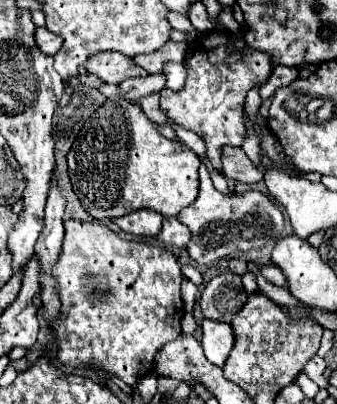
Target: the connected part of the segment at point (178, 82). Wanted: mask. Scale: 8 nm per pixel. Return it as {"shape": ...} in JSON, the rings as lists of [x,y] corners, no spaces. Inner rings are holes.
{"shape":[[[167,62],[163,70],[165,70],[165,76],[167,76],[167,84],[165,84],[165,88],[169,88],[169,90],[173,90],[173,92],[177,92],[177,90],[181,90],[181,88],[185,86],[187,70],[185,70],[185,66],[183,66],[183,64]]]}

